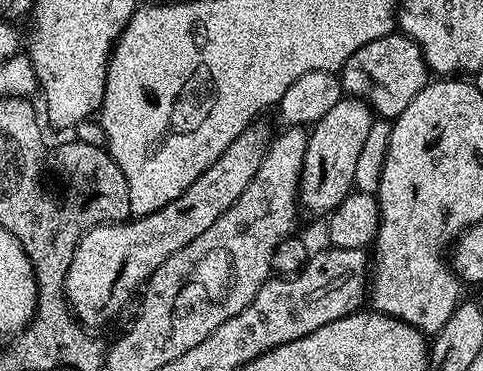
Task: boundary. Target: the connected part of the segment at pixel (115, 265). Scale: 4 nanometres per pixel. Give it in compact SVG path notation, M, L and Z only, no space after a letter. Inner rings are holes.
M252 123L243 129L241 135L237 135L237 139L221 152L220 158L172 202L143 217L116 220L116 225L94 225L80 236L67 268L67 277L63 280L67 304L80 325L96 327L113 320L126 307L127 300L140 292L147 278L155 274L157 267L169 259L169 255L193 243L201 231L209 231L209 227L213 227L213 223L217 223L217 219L241 199L241 191L253 183L257 167L269 157L267 148L271 145L271 129L259 124Z

